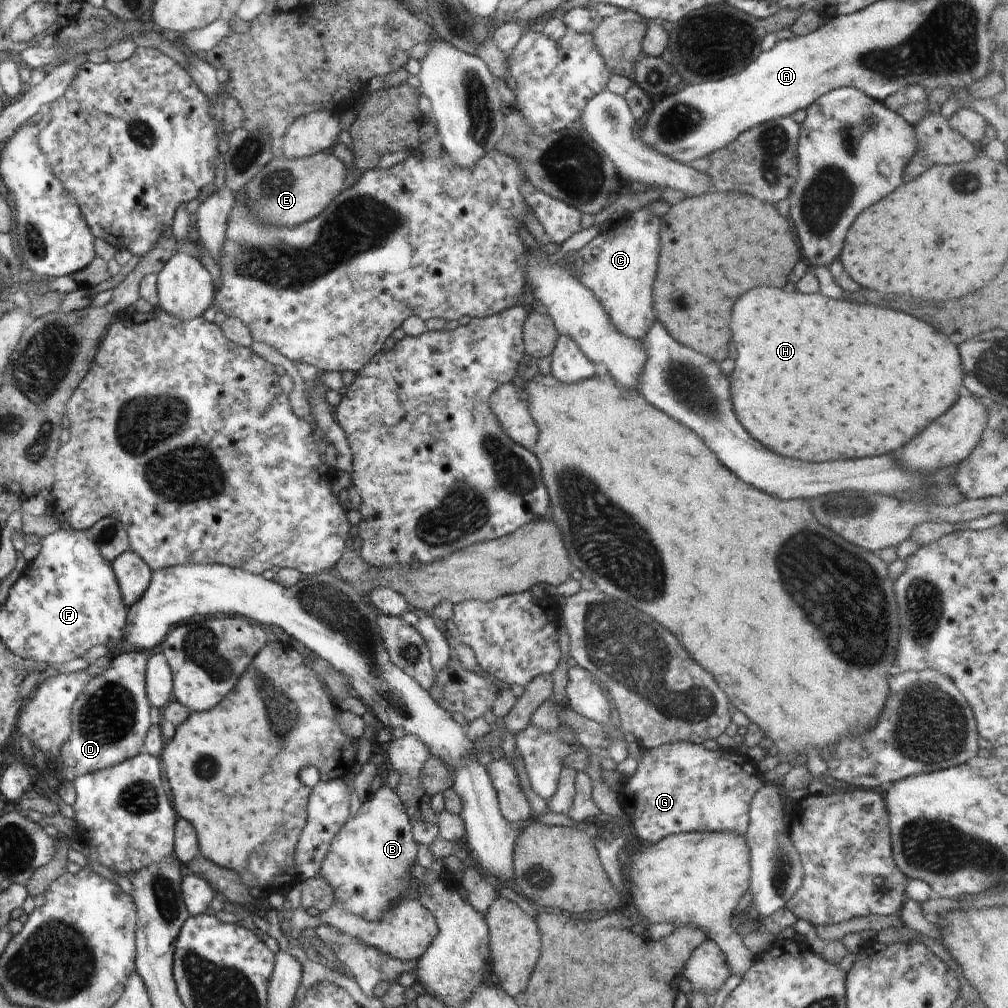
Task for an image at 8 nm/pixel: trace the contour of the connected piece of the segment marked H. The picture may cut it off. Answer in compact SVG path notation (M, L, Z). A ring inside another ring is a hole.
M754 288L750 292L746 292L744 296L738 298L738 302L732 308L732 344L738 350L738 358L740 358L740 372L742 374L732 374L730 376L730 400L733 410L738 416L738 422L746 428L746 432L750 432L752 438L756 438L762 446L770 448L776 454L782 456L792 456L792 458L800 458L800 460L810 460L810 462L822 462L822 460L838 460L838 456L842 458L868 458L868 456L880 456L886 452L896 452L900 446L904 446L906 442L910 442L918 432L922 432L930 422L934 422L940 414L944 414L961 398L964 392L964 368L961 358L958 356L958 348L948 340L946 334L934 330L928 322L918 320L914 316L902 314L902 312L894 312L894 310L886 310L886 308L878 308L878 306L870 306L870 304L854 304L854 302L846 302L846 300L832 300L826 298L822 294L800 294L800 292L784 292L784 290L774 290L774 288ZM756 354L762 354L762 372L760 372L760 364L756 368ZM888 394L892 398L898 398L898 402L894 402L894 408L890 404L886 404Z

